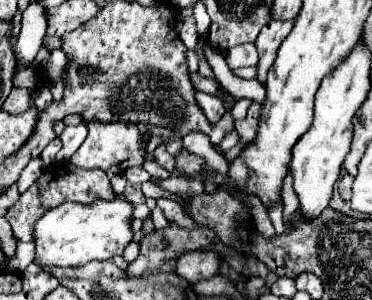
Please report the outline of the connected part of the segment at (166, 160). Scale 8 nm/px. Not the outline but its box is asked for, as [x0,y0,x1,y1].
[154,145,176,173]

